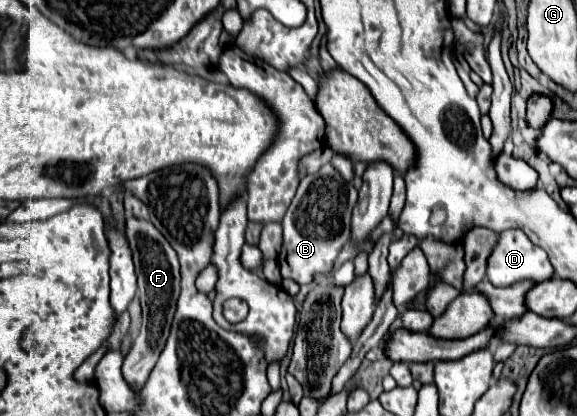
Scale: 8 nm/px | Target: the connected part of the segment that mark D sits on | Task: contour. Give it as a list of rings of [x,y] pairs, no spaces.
[[[502,230],[498,234],[498,246],[494,246],[494,254],[488,258],[488,268],[486,268],[486,278],[490,280],[492,286],[510,286],[520,280],[536,280],[544,282],[554,276],[554,268],[546,256],[544,250],[534,246],[528,236],[522,230]]]

